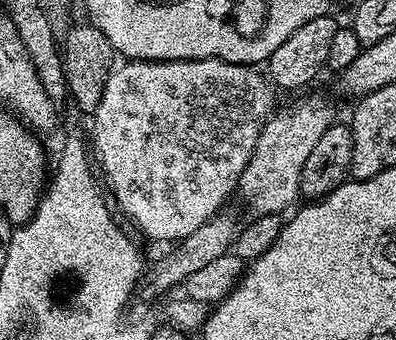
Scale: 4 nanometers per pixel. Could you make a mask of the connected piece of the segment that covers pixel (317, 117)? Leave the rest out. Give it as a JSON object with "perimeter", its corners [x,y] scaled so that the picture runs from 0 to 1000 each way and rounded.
{"perimeter":[[[763,297],[755,309],[737,309],[727,321],[705,318],[699,329],[684,341],[674,356],[672,371],[657,385],[657,409],[646,421],[646,432],[636,444],[636,468],[626,468],[626,491],[616,491],[616,503],[601,529],[601,553],[596,559],[598,576],[611,576],[611,591],[634,615],[634,629],[641,632],[677,632],[679,626],[699,626],[705,632],[720,629],[720,615],[740,597],[742,588],[755,588],[758,579],[758,503],[768,503],[768,476],[778,471],[778,456],[798,432],[798,418],[813,406],[818,385],[828,385],[833,368],[846,365],[848,344],[843,344],[843,321],[833,309],[811,309],[803,297]]]}

